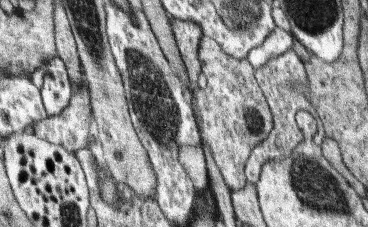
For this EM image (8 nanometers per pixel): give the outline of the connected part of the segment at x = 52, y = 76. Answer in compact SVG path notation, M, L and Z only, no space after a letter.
M56 55L49 61L43 86L40 88L42 102L48 116L59 114L63 108L69 105L71 99L72 86L69 73L67 73L65 62Z

